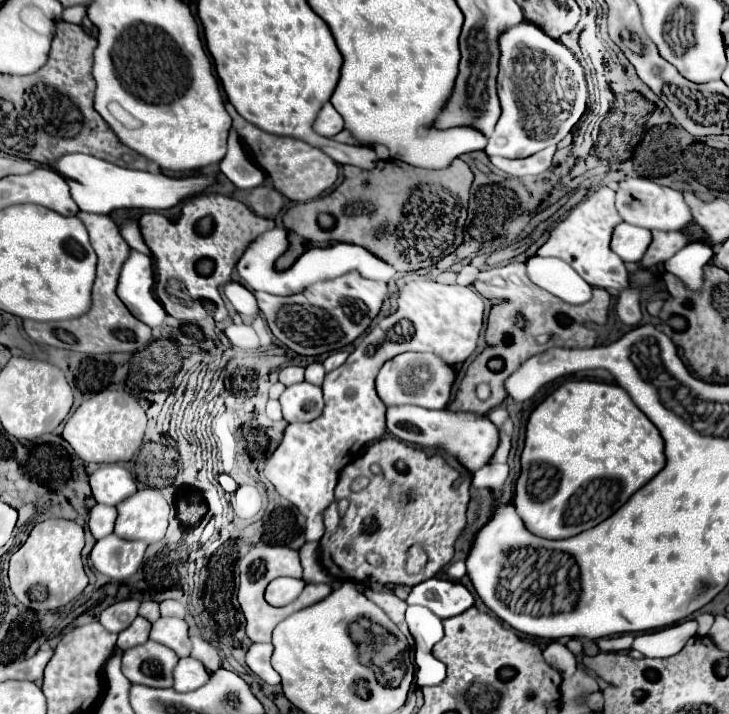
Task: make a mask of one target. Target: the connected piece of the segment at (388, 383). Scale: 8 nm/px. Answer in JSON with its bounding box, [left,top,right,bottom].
[377,352,453,410]

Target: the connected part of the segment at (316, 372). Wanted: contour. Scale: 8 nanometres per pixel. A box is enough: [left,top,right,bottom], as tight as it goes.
[305,362,327,386]

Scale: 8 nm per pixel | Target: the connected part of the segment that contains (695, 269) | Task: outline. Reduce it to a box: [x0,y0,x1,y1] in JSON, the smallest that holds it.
[665,242,713,290]

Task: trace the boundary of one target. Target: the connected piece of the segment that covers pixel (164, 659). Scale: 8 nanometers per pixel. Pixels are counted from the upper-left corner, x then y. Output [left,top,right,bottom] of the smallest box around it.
[123,640,179,688]

